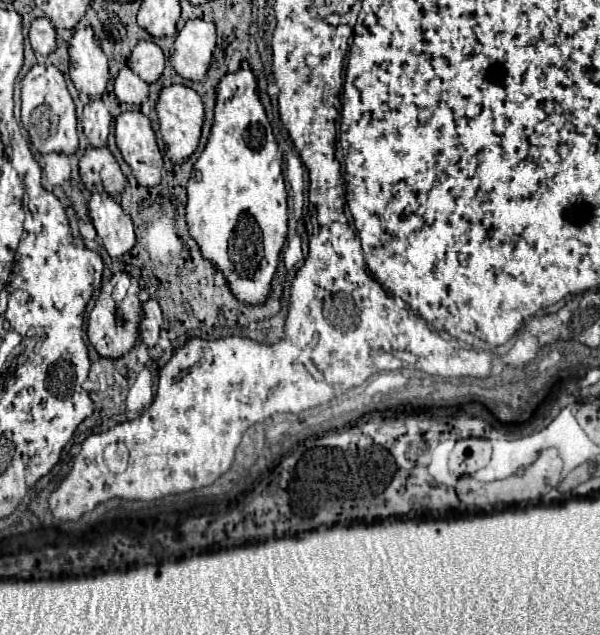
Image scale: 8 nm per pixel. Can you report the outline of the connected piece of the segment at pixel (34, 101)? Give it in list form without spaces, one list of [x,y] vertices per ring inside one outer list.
[[[36,64],[22,78],[22,124],[38,152],[74,154],[78,148],[76,112],[62,72],[52,64]]]

